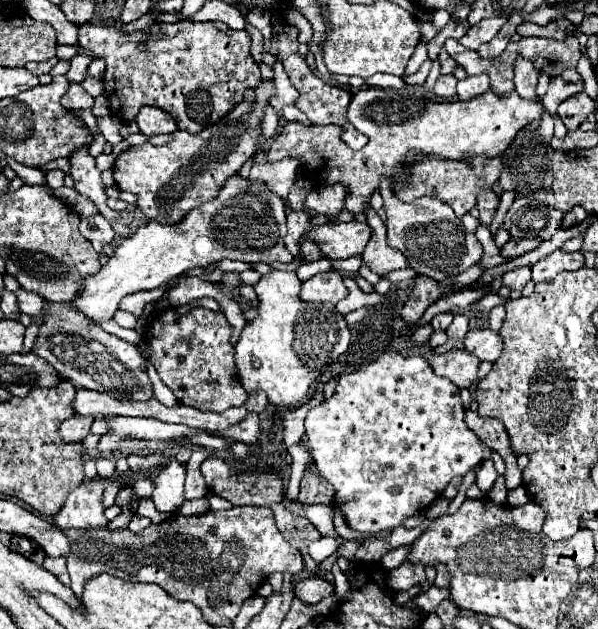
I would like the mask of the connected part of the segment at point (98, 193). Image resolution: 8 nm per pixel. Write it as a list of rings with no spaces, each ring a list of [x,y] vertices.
[[[79,147],[69,155],[71,163],[71,177],[75,181],[75,189],[83,195],[87,195],[103,213],[105,219],[115,221],[119,219],[119,213],[107,207],[107,195],[105,195],[105,183],[101,181],[101,171],[95,167],[95,159],[89,155],[87,147]]]

